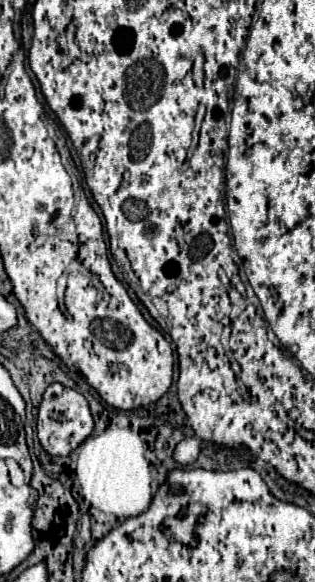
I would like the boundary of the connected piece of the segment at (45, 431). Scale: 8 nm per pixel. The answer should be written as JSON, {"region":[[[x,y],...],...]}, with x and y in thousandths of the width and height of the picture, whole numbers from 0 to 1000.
{"region":[[[165,658],[140,672],[140,686],[121,699],[121,723],[114,723],[114,744],[127,754],[127,765],[152,782],[222,782],[286,744],[298,741],[298,720],[286,710],[286,696],[267,679],[248,672],[203,665],[190,658]]]}

